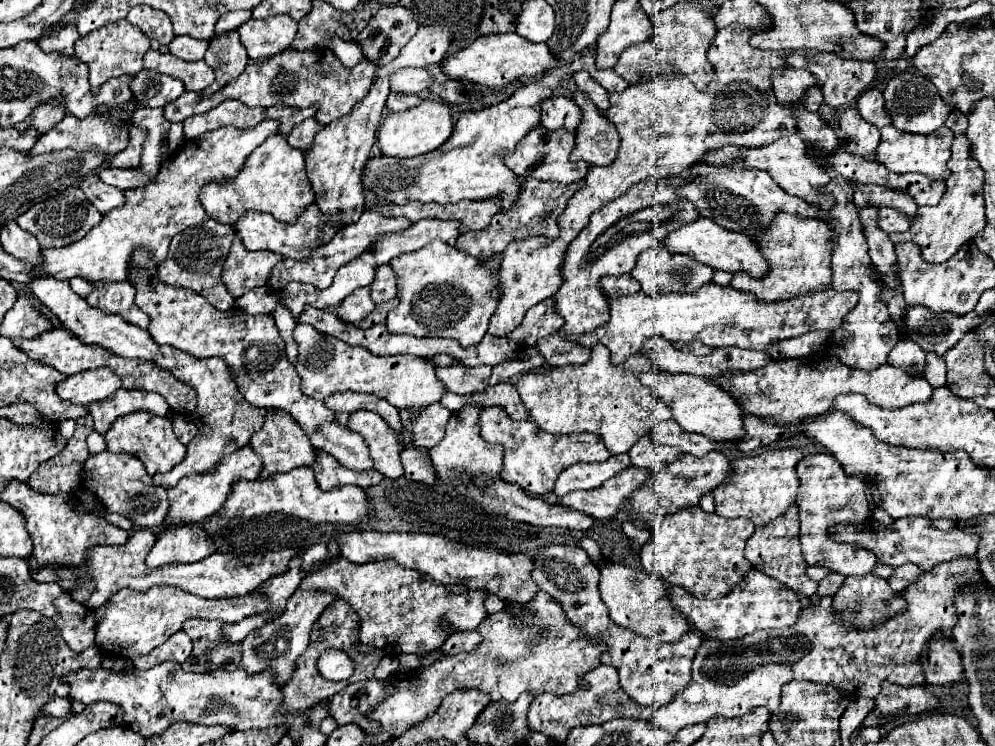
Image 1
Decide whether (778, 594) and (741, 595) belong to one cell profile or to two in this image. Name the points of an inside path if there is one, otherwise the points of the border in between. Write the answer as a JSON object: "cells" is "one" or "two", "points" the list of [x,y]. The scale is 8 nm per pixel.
{"cells":"one","points":[[760,598]]}

